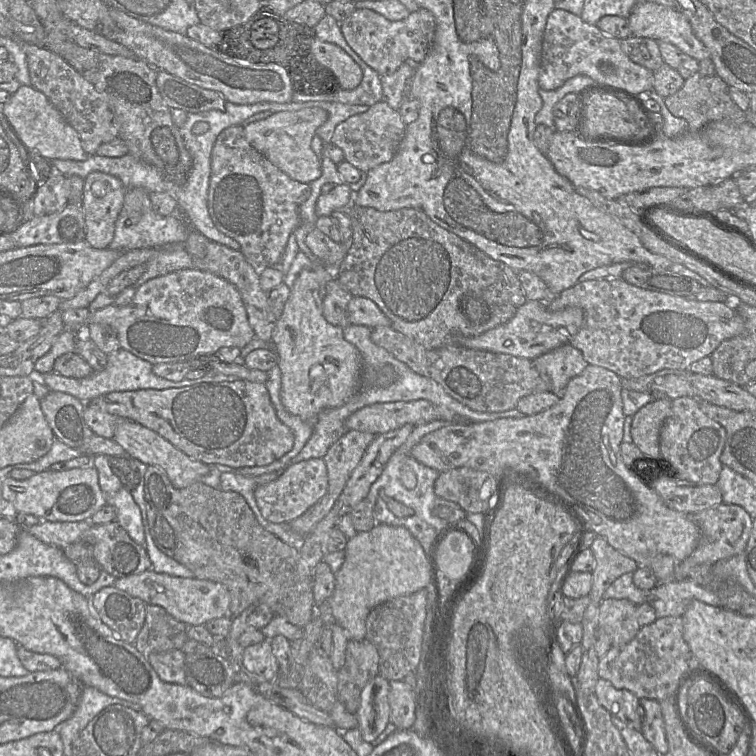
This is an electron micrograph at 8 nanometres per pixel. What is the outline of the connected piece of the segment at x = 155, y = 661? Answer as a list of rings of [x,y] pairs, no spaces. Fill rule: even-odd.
[[[182,649],[151,653],[147,659],[163,682],[188,685],[184,671],[185,653]]]

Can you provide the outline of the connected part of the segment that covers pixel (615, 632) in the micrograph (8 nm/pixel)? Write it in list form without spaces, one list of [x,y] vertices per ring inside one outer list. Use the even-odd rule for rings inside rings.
[[[606,599],[599,607],[599,626],[611,639],[611,647],[632,641],[641,629],[637,606],[626,599]]]

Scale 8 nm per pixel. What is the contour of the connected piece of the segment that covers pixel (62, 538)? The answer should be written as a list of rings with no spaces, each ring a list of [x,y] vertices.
[[[90,521],[81,522],[49,522],[29,527],[26,531],[44,544],[64,549],[79,540],[83,532],[92,526]]]

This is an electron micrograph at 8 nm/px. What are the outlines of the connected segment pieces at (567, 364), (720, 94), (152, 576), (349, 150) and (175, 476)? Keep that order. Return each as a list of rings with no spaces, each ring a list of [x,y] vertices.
[[[571,343],[563,344],[531,360],[533,366],[550,383],[551,392],[560,394],[568,382],[589,364]]]
[[[699,72],[695,73],[685,79],[683,86],[677,92],[664,98],[664,103],[673,116],[683,118],[687,122],[690,132],[698,132],[715,121],[746,121],[746,112],[734,103],[729,94],[729,86],[716,74],[703,76]]]
[[[152,569],[115,580],[113,587],[142,599],[146,604],[164,608],[172,617],[187,625],[204,625],[208,621],[230,615],[231,596],[221,583],[198,578],[182,578]]]
[[[379,101],[363,113],[355,114],[335,127],[331,143],[344,152],[344,158],[363,173],[389,162],[403,138],[406,125],[399,111]]]
[[[122,420],[118,423],[113,440],[122,446],[128,456],[136,458],[146,465],[162,468],[172,485],[178,489],[201,481],[210,471],[209,465],[190,458],[155,431],[132,420]]]

